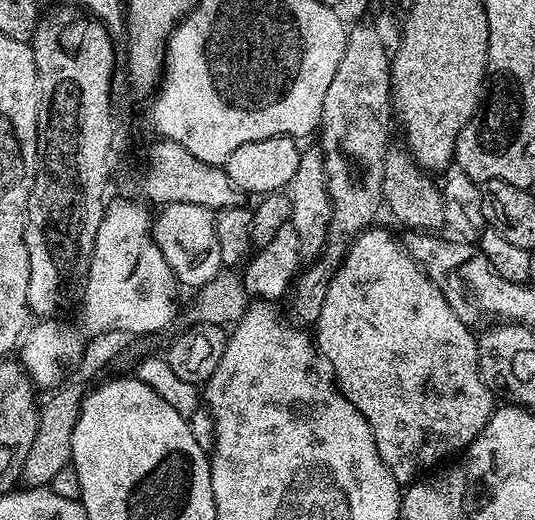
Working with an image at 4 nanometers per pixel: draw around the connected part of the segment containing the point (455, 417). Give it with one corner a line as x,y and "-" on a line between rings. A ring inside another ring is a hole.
375,228
364,229
348,246
344,261
339,265
339,269
330,281
325,303
322,304
321,315
316,321
315,342
316,348
335,372
335,384
339,386
345,399
349,403
353,403
353,407
357,407
357,411
361,411
361,415
365,415
385,467
391,472
398,485
406,487
420,475
434,470
440,463
462,454
463,450
473,443
473,439
477,439
477,435
485,427
485,423
489,423
491,414
497,408
497,401
490,387
484,383
479,370
479,342
476,334
474,332
471,334
472,330
457,315
457,311
453,311
453,307
449,307
445,295
441,295
441,291
429,279
427,272
408,255
404,242
400,238
398,241
387,229

